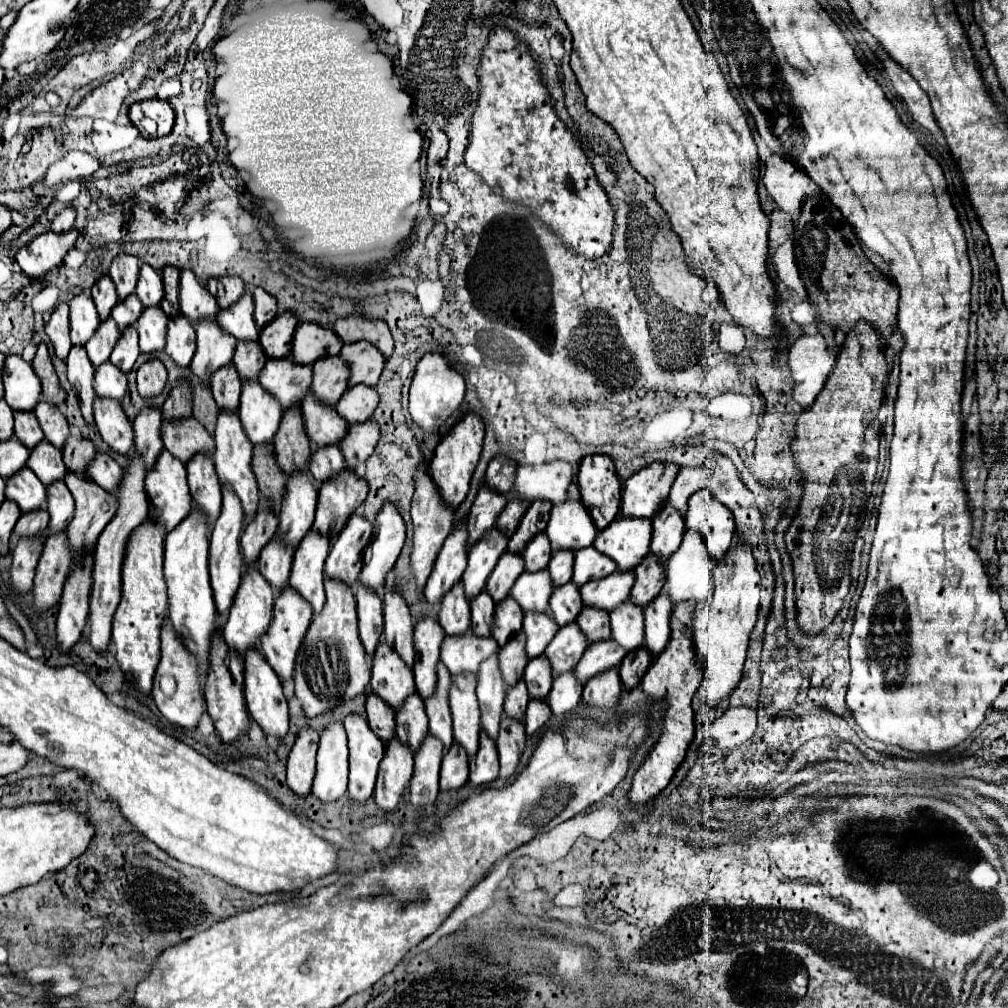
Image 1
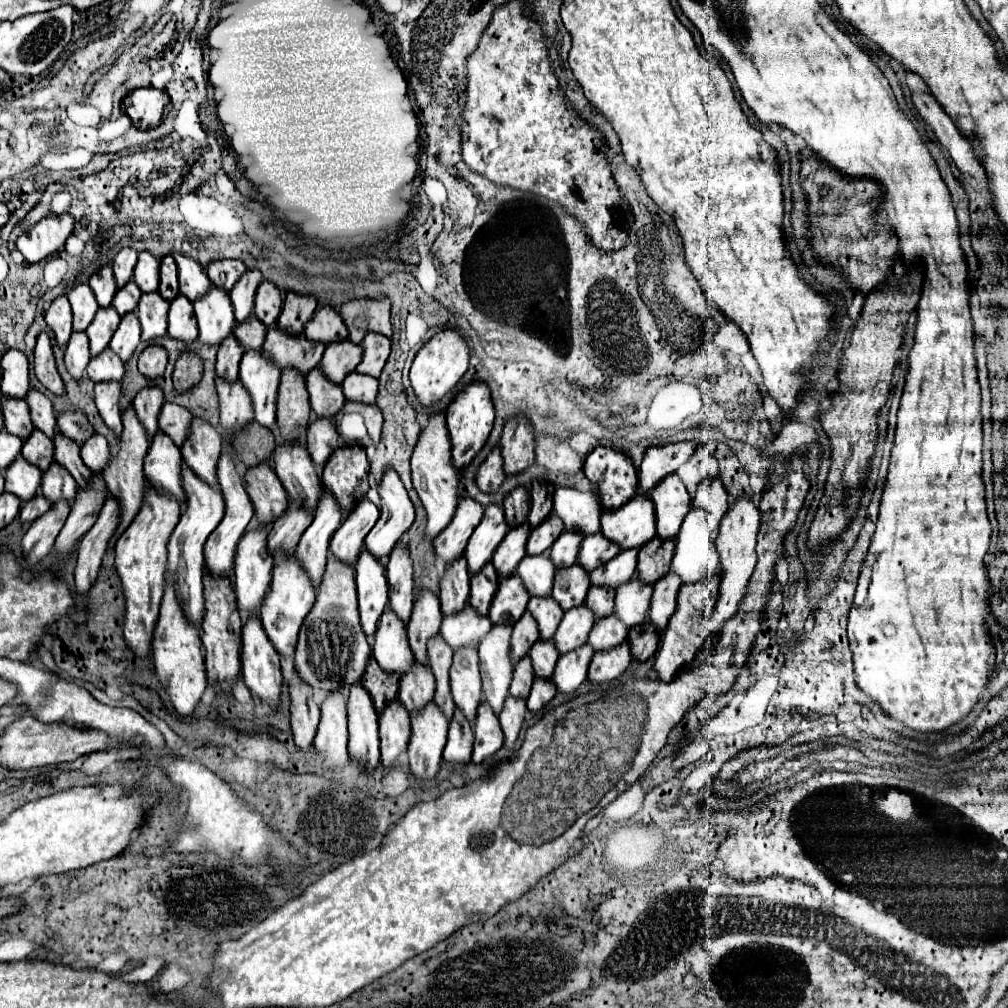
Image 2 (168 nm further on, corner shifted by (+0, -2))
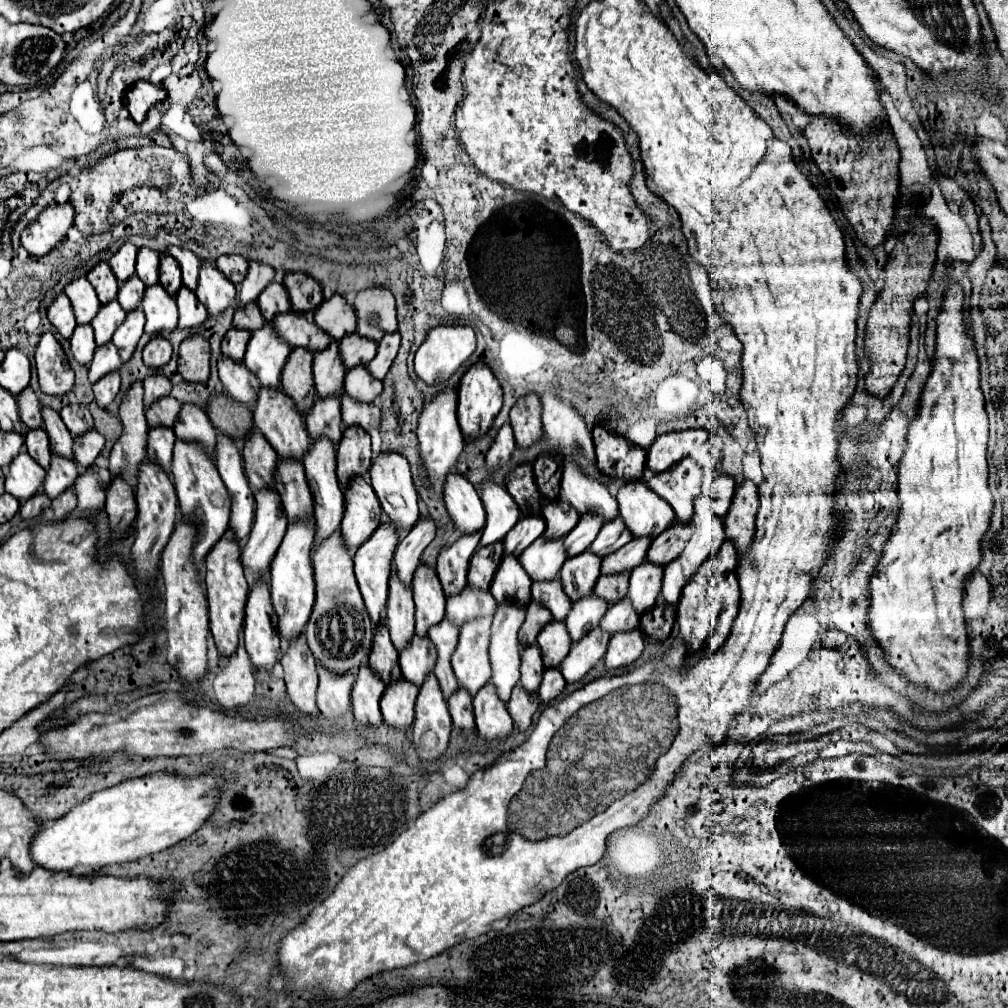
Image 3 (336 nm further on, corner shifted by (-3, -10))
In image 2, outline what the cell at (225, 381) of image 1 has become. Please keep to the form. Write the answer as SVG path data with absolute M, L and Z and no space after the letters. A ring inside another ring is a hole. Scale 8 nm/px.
M231 334L221 342L217 350L217 376L227 378L227 380L237 380L239 378L239 362L243 356L241 344L237 344L237 338Z

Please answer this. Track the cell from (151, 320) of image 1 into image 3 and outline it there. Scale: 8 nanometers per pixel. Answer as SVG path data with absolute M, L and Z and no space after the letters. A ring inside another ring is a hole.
M156 284L146 288L142 308L146 314L146 334L162 334L176 330L178 324L178 308L176 298L168 296L168 292Z

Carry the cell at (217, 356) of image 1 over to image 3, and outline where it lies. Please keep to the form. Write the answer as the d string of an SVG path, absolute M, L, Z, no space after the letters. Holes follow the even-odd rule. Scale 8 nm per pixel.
M202 262L196 296L206 306L210 318L218 316L220 312L226 312L228 306L232 306L232 300L236 298L234 284L224 278L226 276L218 272L214 262Z

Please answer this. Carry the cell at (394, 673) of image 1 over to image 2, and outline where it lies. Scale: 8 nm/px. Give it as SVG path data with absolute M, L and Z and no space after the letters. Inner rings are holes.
M385 608L379 620L373 654L385 672L393 672L399 676L405 674L413 664L415 656L409 648L405 624L395 616L391 608Z

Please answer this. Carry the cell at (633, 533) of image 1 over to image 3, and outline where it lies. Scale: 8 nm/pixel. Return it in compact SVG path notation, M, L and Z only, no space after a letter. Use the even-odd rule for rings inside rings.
M644 480L628 482L616 494L620 504L620 518L634 538L652 536L668 530L674 524L674 512L666 500L660 500Z

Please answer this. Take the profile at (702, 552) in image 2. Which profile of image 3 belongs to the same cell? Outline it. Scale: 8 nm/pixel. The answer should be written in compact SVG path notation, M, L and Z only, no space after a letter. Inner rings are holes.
M696 500L692 526L694 526L694 534L688 540L682 556L690 562L694 570L698 570L706 558L718 554L724 542L724 524L722 518L716 516L704 500Z

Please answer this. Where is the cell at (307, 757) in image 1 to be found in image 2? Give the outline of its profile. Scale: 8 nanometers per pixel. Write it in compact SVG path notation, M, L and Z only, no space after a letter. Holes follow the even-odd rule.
M295 674L289 680L289 696L291 696L291 728L295 736L295 744L301 750L307 750L313 744L317 726L319 726L319 706L313 700L313 688Z

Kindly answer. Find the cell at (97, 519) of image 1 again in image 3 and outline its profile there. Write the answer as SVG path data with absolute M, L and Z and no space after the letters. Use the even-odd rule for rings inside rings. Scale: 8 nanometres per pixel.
M42 408L42 418L44 418L44 430L48 432L48 438L50 438L52 454L74 460L74 452L72 452L74 436L64 426L60 414L54 412L52 408Z

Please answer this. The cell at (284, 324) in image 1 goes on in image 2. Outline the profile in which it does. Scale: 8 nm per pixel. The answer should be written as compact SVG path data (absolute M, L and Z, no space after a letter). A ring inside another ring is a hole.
M287 292L285 302L283 302L283 312L277 320L277 326L287 330L289 334L301 334L305 324L315 314L315 308L317 308L317 300L313 296Z

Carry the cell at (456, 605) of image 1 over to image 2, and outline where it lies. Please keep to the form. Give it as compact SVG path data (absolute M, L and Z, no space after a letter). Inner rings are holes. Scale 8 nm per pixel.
M459 556L447 564L445 574L441 576L441 610L443 614L459 612L469 600L469 570L465 556Z

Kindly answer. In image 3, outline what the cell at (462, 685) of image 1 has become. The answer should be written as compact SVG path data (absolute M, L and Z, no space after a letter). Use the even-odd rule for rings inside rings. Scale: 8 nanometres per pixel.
M480 618L466 622L460 628L458 648L452 654L452 668L458 684L470 694L476 692L490 680L488 640L490 640L492 618Z

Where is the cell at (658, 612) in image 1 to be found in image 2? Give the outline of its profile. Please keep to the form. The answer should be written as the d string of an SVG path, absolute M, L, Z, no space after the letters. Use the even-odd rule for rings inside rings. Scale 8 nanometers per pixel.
M675 572L665 574L653 584L653 598L651 598L651 608L649 608L649 618L657 626L657 630L665 630L671 614L675 612L677 604L677 594L681 588L681 578Z

